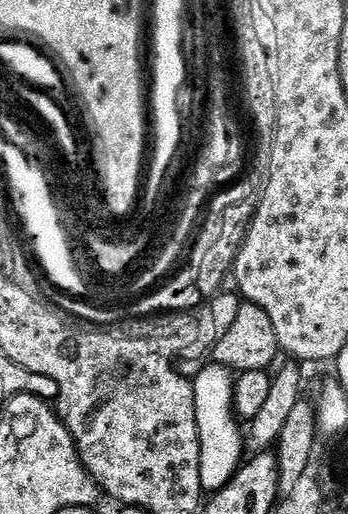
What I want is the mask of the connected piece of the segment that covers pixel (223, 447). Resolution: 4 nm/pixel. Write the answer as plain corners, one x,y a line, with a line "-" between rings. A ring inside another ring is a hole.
209,362
191,380
195,394
195,418
199,426
199,478
202,489
209,494
227,486
243,463
243,428
233,411
234,379
234,373
228,368

